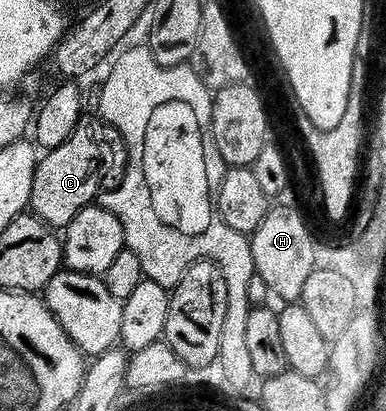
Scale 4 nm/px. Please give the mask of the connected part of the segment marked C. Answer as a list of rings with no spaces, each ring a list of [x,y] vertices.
[[[97,116],[82,117],[67,142],[48,151],[39,162],[33,180],[30,211],[53,230],[64,230],[85,206],[92,205],[100,195],[99,188],[107,164],[115,158],[115,148],[109,143],[106,123]]]

